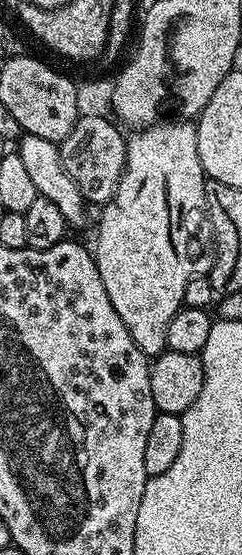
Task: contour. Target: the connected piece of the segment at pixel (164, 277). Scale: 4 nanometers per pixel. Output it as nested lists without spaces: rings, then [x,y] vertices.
[[[161,121],[133,135],[136,136],[128,139],[126,165],[118,189],[101,210],[104,212],[96,227],[94,258],[114,313],[122,317],[122,325],[126,325],[130,337],[134,337],[134,345],[138,345],[144,355],[155,357],[167,348],[166,329],[170,329],[174,313],[181,309],[186,281],[205,274],[214,262],[210,254],[210,224],[204,192],[206,176],[198,157],[195,122]]]

